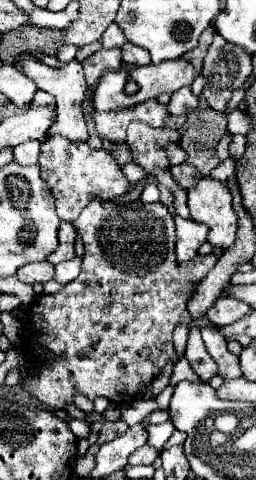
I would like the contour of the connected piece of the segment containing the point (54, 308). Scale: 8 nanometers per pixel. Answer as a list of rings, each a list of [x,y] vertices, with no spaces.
[[[93,200],[87,204],[87,208],[81,212],[81,216],[73,222],[73,226],[77,228],[77,232],[83,236],[83,242],[85,242],[85,256],[83,256],[83,268],[81,268],[81,274],[63,286],[61,292],[57,294],[45,294],[41,298],[35,300],[35,304],[30,307],[27,326],[25,326],[25,332],[27,332],[27,338],[29,338],[29,344],[37,344],[41,348],[45,348],[47,352],[53,354],[53,360],[51,362],[43,362],[39,360],[39,366],[37,366],[37,374],[35,374],[35,380],[33,384],[29,386],[29,392],[41,400],[43,404],[47,404],[49,408],[53,410],[63,410],[65,404],[71,404],[73,402],[73,392],[75,388],[81,390],[89,400],[95,400],[97,396],[103,396],[107,398],[109,402],[113,404],[125,404],[129,400],[135,400],[139,394],[141,394],[141,388],[149,386],[153,382],[153,378],[157,378],[165,364],[167,362],[177,362],[177,352],[173,348],[173,330],[179,326],[179,324],[191,324],[193,318],[187,310],[187,300],[189,300],[189,294],[201,284],[201,280],[207,276],[207,272],[217,264],[217,256],[215,254],[209,254],[209,256],[197,256],[193,258],[191,262],[177,262],[175,258],[175,224],[173,224],[173,216],[169,214],[169,210],[159,204],[159,202],[153,202],[153,204],[143,204],[139,200],[135,202],[105,202],[105,200]]]

